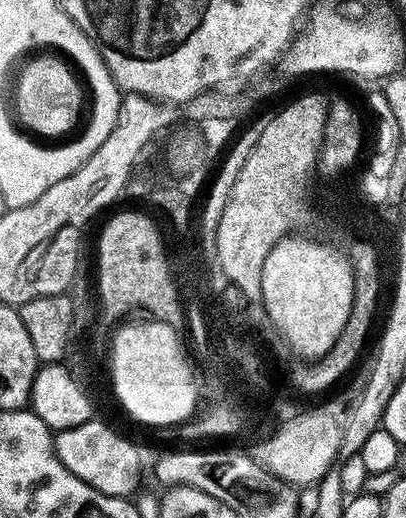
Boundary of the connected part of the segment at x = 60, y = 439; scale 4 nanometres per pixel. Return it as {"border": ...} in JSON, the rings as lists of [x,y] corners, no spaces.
{"border":[[[92,418],[75,428],[56,431],[53,439],[57,458],[77,478],[81,478],[81,482],[106,496],[134,497],[139,488],[139,452],[109,425]]]}

